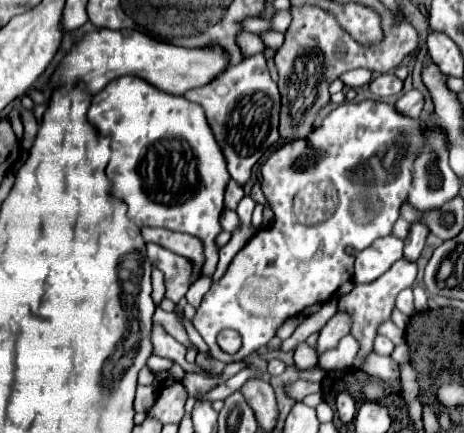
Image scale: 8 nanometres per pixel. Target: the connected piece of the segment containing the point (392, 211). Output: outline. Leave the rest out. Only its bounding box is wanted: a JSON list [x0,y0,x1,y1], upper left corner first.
[193,99,427,363]

